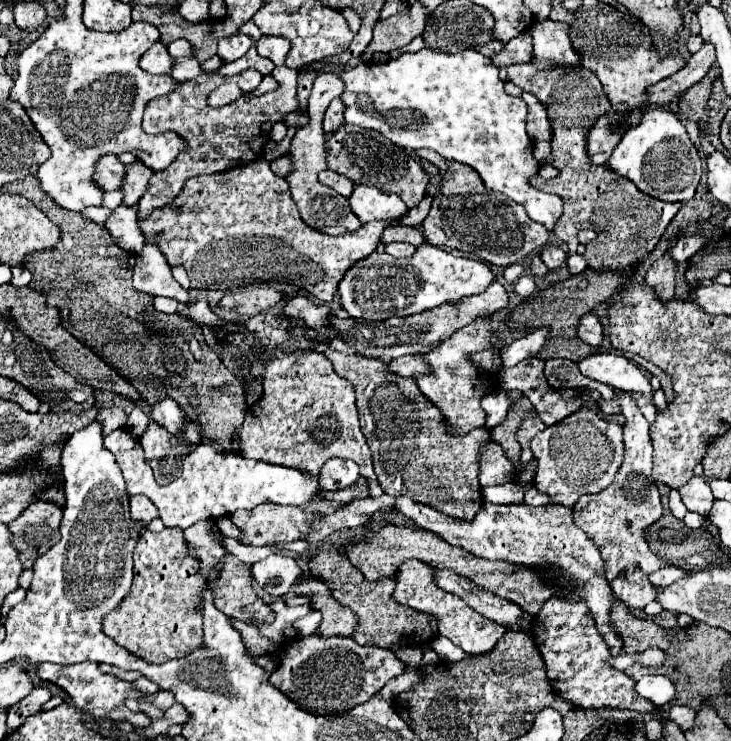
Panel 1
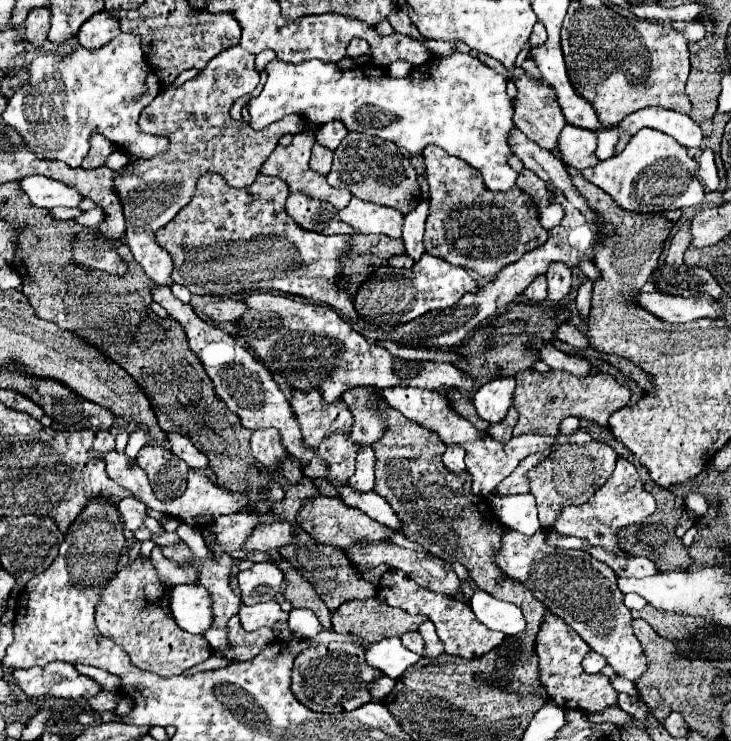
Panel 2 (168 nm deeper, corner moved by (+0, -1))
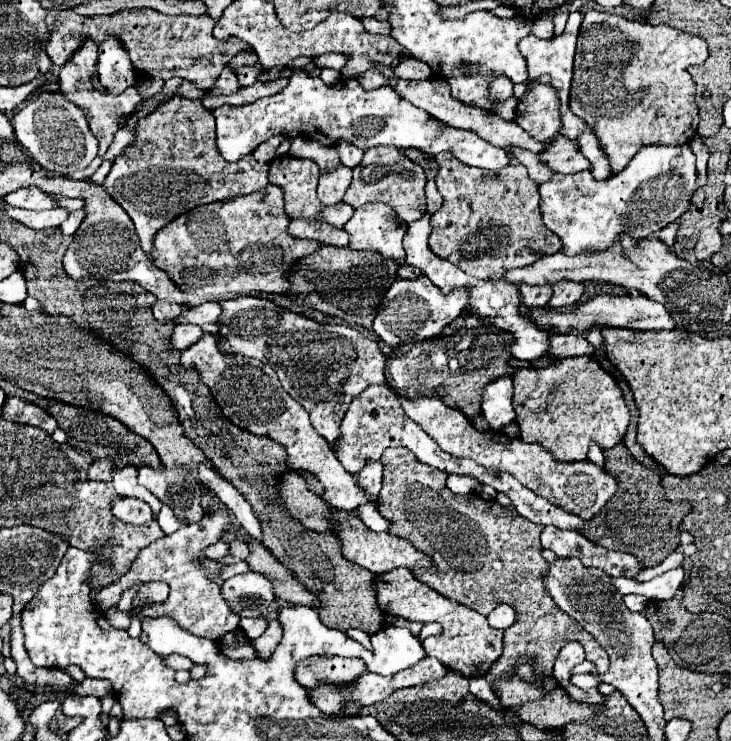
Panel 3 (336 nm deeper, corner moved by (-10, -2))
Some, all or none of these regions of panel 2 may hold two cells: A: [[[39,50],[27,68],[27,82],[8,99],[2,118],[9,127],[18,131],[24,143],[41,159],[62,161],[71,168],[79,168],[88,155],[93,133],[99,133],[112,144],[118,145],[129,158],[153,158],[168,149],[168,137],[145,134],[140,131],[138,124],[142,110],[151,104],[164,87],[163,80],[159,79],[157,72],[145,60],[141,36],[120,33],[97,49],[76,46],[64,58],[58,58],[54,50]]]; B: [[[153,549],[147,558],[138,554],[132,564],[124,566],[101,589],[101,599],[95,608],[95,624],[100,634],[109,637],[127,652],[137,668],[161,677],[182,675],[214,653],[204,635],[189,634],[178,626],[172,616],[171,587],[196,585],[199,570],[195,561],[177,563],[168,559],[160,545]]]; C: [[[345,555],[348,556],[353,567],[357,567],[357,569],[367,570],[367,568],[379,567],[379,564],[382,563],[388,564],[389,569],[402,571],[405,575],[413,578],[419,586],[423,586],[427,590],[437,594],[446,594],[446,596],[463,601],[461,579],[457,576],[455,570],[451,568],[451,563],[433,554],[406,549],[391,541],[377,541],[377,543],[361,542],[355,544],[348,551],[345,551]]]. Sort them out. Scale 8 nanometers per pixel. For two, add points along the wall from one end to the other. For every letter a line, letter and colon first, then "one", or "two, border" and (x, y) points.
A: one
B: two, border (151, 556), (152, 565), (159, 578), (170, 587)
C: one

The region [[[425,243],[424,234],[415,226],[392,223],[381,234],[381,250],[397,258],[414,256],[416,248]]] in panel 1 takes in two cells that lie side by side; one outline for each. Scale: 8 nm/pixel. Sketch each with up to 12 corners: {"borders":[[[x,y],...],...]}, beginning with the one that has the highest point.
{"borders":[[[403,223],[386,226],[381,247],[401,242],[417,248],[425,243],[424,234]],[[389,243],[381,250],[397,258],[412,257],[415,247]]]}

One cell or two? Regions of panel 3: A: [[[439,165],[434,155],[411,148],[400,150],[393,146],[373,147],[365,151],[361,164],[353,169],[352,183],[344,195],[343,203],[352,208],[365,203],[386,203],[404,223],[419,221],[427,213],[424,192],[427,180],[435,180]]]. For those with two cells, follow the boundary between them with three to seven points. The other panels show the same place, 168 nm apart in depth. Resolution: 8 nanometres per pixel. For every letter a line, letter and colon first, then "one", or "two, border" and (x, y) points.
A: two, border (403, 150), (403, 153), (424, 171), (427, 179)

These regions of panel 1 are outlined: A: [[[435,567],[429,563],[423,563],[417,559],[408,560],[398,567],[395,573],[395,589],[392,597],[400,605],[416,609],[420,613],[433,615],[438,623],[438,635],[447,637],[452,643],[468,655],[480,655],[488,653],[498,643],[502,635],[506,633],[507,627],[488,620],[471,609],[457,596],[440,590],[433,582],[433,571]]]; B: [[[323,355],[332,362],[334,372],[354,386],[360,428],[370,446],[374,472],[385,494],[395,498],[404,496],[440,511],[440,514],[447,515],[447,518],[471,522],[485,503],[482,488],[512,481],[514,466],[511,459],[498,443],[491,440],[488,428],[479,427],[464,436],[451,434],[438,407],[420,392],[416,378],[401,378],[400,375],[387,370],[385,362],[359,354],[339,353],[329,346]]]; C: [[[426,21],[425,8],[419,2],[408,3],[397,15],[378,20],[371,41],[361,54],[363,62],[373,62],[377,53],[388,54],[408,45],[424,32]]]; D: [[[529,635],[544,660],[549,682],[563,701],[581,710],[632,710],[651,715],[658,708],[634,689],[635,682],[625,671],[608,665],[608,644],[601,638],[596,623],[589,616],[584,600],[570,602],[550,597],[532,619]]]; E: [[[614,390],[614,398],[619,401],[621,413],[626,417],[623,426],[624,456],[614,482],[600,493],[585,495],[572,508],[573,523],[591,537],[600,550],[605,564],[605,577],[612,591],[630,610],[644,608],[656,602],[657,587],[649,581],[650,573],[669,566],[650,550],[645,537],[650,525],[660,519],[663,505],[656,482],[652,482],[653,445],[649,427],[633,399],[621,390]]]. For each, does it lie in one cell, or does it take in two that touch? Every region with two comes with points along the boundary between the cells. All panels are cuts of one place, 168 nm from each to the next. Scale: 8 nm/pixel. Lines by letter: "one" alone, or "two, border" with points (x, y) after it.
A: one
B: two, border (491, 440), (479, 451), (477, 481), (481, 488)
C: one
D: one
E: one

